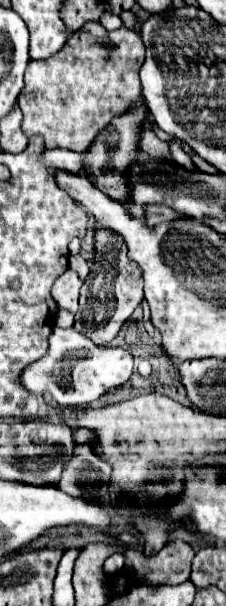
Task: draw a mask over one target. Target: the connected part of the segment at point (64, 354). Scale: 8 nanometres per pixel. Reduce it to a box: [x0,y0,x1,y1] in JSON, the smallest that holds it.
[20,327,134,405]

